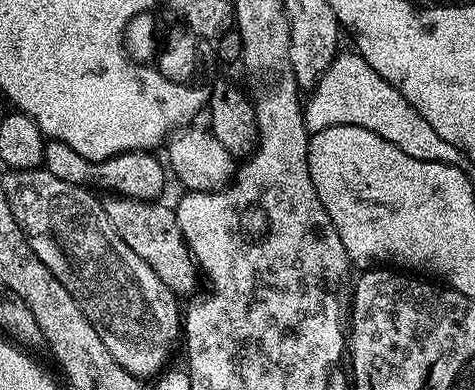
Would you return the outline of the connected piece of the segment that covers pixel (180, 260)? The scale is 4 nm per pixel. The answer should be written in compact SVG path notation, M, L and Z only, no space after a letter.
M107 194L105 198L102 199L102 208L104 209L104 213L108 217L108 221L112 225L112 229L116 229L116 233L120 237L120 241L124 241L124 245L128 245L128 249L132 249L132 253L136 253L136 257L140 257L140 261L144 261L149 265L152 269L152 273L156 273L156 277L160 277L160 281L164 281L164 285L168 288L169 291L173 291L175 296L183 297L182 295L186 295L185 297L190 297L195 294L196 288L194 286L197 283L200 283L200 272L194 262L194 259L190 255L190 250L186 248L186 242L184 241L184 235L180 233L180 221L176 221L176 213L174 212L174 207L168 205L165 207L165 202L155 201L149 203L148 201L140 201L139 199L125 199L122 195L111 195Z

